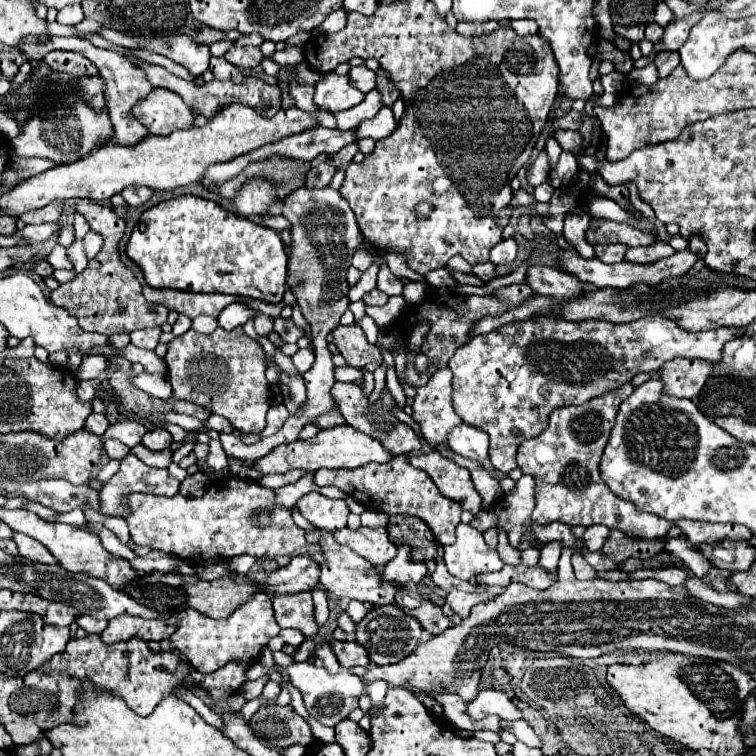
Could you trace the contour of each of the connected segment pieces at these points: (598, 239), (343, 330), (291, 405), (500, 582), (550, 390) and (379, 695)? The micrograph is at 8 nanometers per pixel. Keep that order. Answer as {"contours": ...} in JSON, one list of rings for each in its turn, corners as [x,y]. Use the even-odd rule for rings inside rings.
{"contours":[[[[592,218],[590,226],[586,230],[586,240],[590,244],[612,244],[612,242],[622,242],[626,246],[646,246],[656,240],[654,234],[642,232],[634,226],[620,224],[614,220],[604,220],[604,218]]],[[[356,324],[336,326],[332,336],[334,336],[334,342],[336,342],[340,354],[346,358],[348,366],[364,368],[370,362],[382,362],[378,346],[368,344],[360,326],[356,326]]],[[[284,372],[280,374],[280,390],[284,396],[284,406],[290,414],[296,414],[306,404],[306,388],[302,378],[290,378]]],[[[504,566],[500,572],[488,572],[488,574],[478,574],[474,578],[474,584],[482,586],[496,586],[506,588],[510,582],[524,582],[532,588],[548,588],[556,576],[548,576],[544,568],[540,566]]],[[[536,316],[520,324],[504,324],[496,332],[474,336],[470,342],[460,346],[448,368],[452,370],[452,400],[462,422],[488,432],[490,436],[490,460],[496,470],[508,474],[516,468],[518,446],[542,434],[548,426],[548,416],[562,406],[580,406],[604,392],[612,392],[618,386],[630,382],[640,372],[660,372],[662,366],[674,358],[702,358],[718,360],[722,346],[738,336],[738,328],[716,328],[706,332],[684,332],[672,320],[662,316],[646,316],[628,324],[608,324],[600,320],[568,322],[558,316]]],[[[374,680],[374,682],[366,682],[366,688],[368,688],[368,694],[370,694],[370,710],[368,710],[368,716],[378,716],[380,710],[382,710],[382,700],[386,696],[386,690],[388,690],[388,684],[384,680]]]]}

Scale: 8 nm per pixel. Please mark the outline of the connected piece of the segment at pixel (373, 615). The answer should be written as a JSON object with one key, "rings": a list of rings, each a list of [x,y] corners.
{"rings":[[[394,604],[370,608],[366,612],[366,616],[356,624],[356,642],[366,648],[370,660],[378,666],[394,664],[394,662],[402,660],[404,656],[412,654],[418,644],[420,634],[422,634],[420,622],[414,616],[408,616],[402,610],[398,610]]]}

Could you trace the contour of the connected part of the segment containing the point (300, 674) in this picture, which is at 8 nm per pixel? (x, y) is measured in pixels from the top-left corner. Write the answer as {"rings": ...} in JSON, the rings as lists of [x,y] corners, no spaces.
{"rings":[[[296,662],[288,668],[288,674],[292,686],[300,690],[310,716],[314,716],[324,726],[336,726],[340,720],[348,718],[348,714],[358,706],[358,696],[364,692],[362,680],[350,674],[346,668],[332,676],[324,668],[316,668],[312,662]]]}

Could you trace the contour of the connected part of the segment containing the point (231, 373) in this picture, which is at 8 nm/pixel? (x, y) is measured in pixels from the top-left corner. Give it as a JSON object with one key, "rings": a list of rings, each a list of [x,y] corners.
{"rings":[[[218,326],[212,334],[200,334],[196,330],[188,330],[182,336],[176,336],[168,344],[168,354],[166,354],[164,362],[168,366],[168,378],[170,378],[170,384],[172,384],[172,390],[174,390],[172,396],[176,400],[186,400],[186,402],[204,406],[212,414],[220,414],[220,416],[228,418],[228,422],[240,432],[258,434],[258,432],[264,430],[266,412],[270,408],[268,380],[264,376],[266,358],[264,358],[264,350],[262,350],[260,342],[246,336],[242,326],[238,326],[238,328],[230,330],[230,332]]]}

